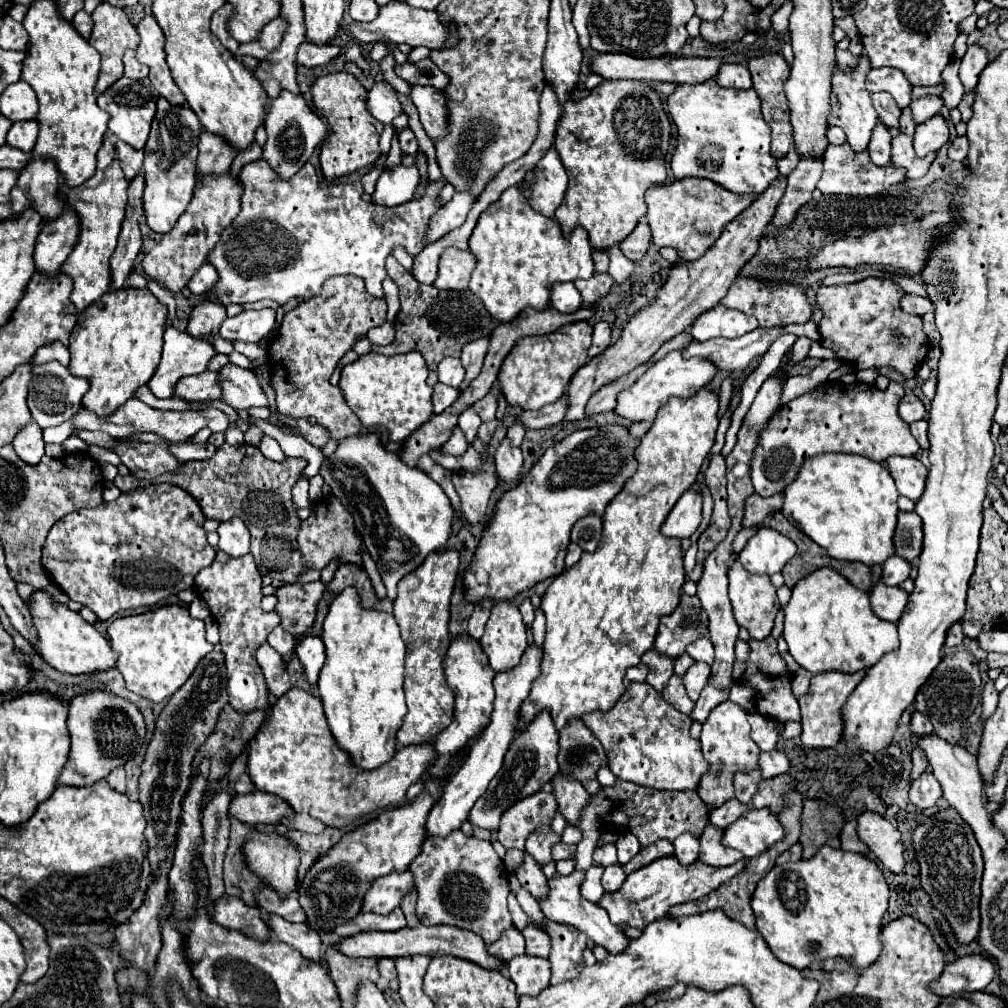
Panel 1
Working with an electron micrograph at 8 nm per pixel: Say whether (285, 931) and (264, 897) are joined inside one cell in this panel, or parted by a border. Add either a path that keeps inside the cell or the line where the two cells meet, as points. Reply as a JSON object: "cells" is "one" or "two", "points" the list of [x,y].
{"cells":"two","points":[[268,915],[276,914],[282,916],[285,920],[288,920],[289,922],[306,923]]}

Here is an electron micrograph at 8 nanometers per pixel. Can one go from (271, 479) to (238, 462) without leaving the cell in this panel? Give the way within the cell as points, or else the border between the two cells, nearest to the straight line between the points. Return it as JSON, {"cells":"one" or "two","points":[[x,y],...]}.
{"cells":"one","points":[[263,472],[240,466]]}

